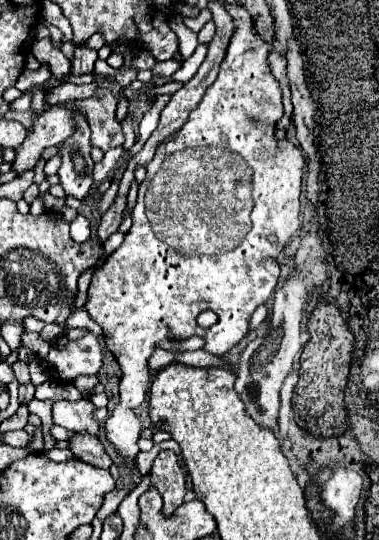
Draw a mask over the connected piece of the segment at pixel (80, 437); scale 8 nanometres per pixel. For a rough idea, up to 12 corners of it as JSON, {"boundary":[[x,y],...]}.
{"boundary":[[78,432],[70,444],[74,458],[96,468],[112,460],[98,438]]}

